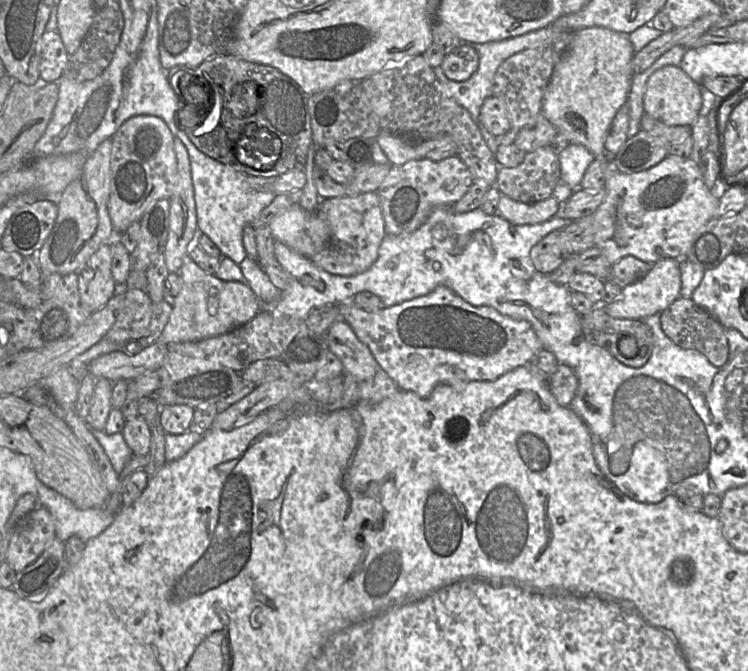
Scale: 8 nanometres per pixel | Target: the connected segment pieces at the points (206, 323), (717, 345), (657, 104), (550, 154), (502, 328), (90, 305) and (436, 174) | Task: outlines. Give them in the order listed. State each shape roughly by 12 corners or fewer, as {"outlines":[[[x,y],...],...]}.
{"outlines":[[[189,256],[161,340],[228,333],[262,303],[246,283],[223,281]],[[692,298],[660,313],[676,345],[717,367],[727,361],[725,327]],[[679,66],[647,81],[644,111],[666,125],[691,126],[700,86]],[[551,146],[499,167],[495,184],[515,201],[552,197],[560,180]],[[446,286],[374,312],[335,305],[423,398],[530,366],[528,321]],[[110,245],[77,272],[82,304],[92,313],[115,295]],[[458,156],[392,165],[377,190],[387,234],[416,231],[474,181]]]}

